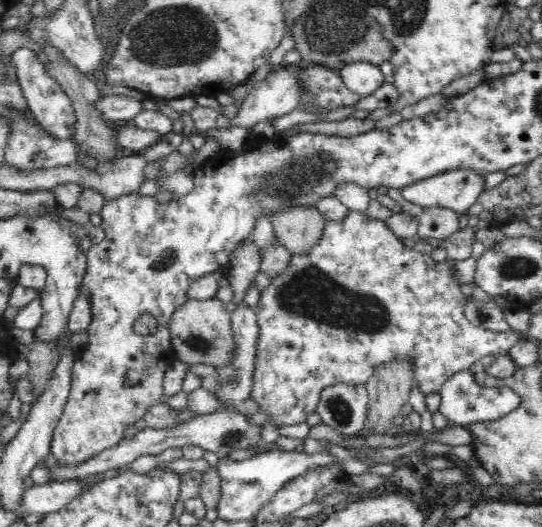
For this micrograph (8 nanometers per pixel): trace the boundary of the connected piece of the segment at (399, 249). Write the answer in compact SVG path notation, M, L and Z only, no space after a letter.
M349 210L342 221L327 221L323 227L322 237L318 243L311 247L306 255L292 255L290 267L282 271L282 275L272 277L271 283L261 291L261 296L257 306L254 308L257 313L257 322L259 325L257 355L255 357L255 368L253 373L253 386L251 387L250 398L258 402L258 412L272 416L274 421L281 425L298 425L304 423L308 415L317 412L319 399L322 391L330 385L336 383L347 383L348 385L365 385L374 375L376 368L381 363L389 362L398 358L408 358L414 364L414 383L422 390L424 394L441 391L443 383L450 379L451 375L459 371L468 369L475 361L486 357L486 355L507 355L509 347L512 344L524 338L519 333L512 331L483 331L475 326L464 315L464 305L468 297L462 293L458 281L461 283L472 284L474 275L476 275L477 260L470 257L462 261L447 261L438 263L432 257L423 255L423 253L404 246L402 239L398 238L386 224L386 220L372 219L365 212Z

